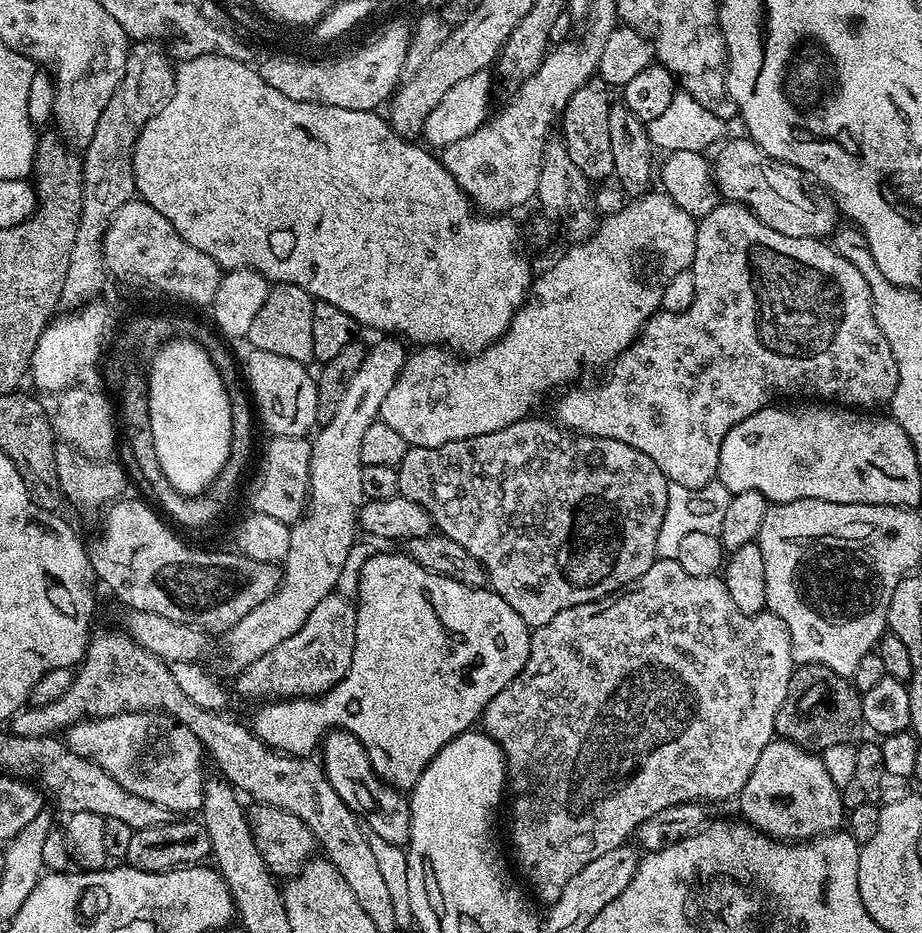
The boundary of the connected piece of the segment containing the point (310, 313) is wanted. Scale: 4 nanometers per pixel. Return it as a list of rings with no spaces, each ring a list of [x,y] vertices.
[[[277,284],[270,287],[268,297],[259,307],[254,322],[250,324],[246,337],[255,350],[266,350],[266,354],[279,354],[281,358],[292,358],[294,362],[307,365],[314,354],[314,301],[306,290],[293,284]]]

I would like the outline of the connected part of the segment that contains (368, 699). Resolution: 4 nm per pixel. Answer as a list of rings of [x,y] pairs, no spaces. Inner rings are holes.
[[[377,551],[366,562],[366,566],[362,566],[358,604],[354,658],[350,662],[350,670],[346,670],[346,674],[342,678],[342,682],[335,684],[329,692],[325,692],[319,698],[297,698],[261,703],[257,707],[260,709],[253,714],[252,720],[250,719],[250,727],[258,739],[266,742],[276,751],[287,752],[289,756],[303,757],[307,757],[311,753],[308,751],[315,744],[317,747],[321,743],[322,737],[329,730],[344,728],[350,734],[357,736],[362,742],[362,746],[366,746],[366,754],[370,754],[370,762],[374,766],[374,770],[384,781],[394,788],[411,790],[418,782],[422,770],[426,770],[428,763],[438,754],[438,750],[442,750],[442,746],[446,746],[446,742],[450,742],[458,734],[469,731],[475,725],[472,723],[475,720],[477,723],[483,717],[484,707],[492,701],[494,694],[502,691],[524,669],[526,658],[530,654],[532,634],[528,624],[522,622],[522,618],[518,618],[518,614],[514,614],[514,609],[507,602],[502,602],[500,595],[492,591],[491,587],[471,588],[462,582],[454,582],[454,578],[434,574],[430,570],[418,566],[418,562],[411,560],[408,555],[400,553],[399,556],[396,552]]]

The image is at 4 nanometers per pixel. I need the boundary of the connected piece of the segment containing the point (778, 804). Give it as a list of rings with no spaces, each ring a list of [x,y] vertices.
[[[773,738],[766,746],[766,750],[762,750],[746,786],[739,794],[738,803],[740,803],[741,812],[739,815],[747,823],[758,831],[765,832],[773,840],[785,842],[810,840],[813,836],[824,835],[825,832],[835,832],[846,820],[841,789],[836,788],[830,779],[830,774],[826,774],[823,759],[817,753],[809,752],[807,748],[783,738]]]

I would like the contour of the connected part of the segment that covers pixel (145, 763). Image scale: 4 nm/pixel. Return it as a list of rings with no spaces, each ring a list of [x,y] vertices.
[[[131,712],[81,720],[67,729],[66,746],[74,754],[102,766],[102,770],[106,770],[106,774],[110,774],[114,782],[130,790],[130,794],[138,794],[138,798],[146,798],[158,806],[168,808],[174,814],[196,814],[203,809],[206,753],[189,728],[166,714]]]

